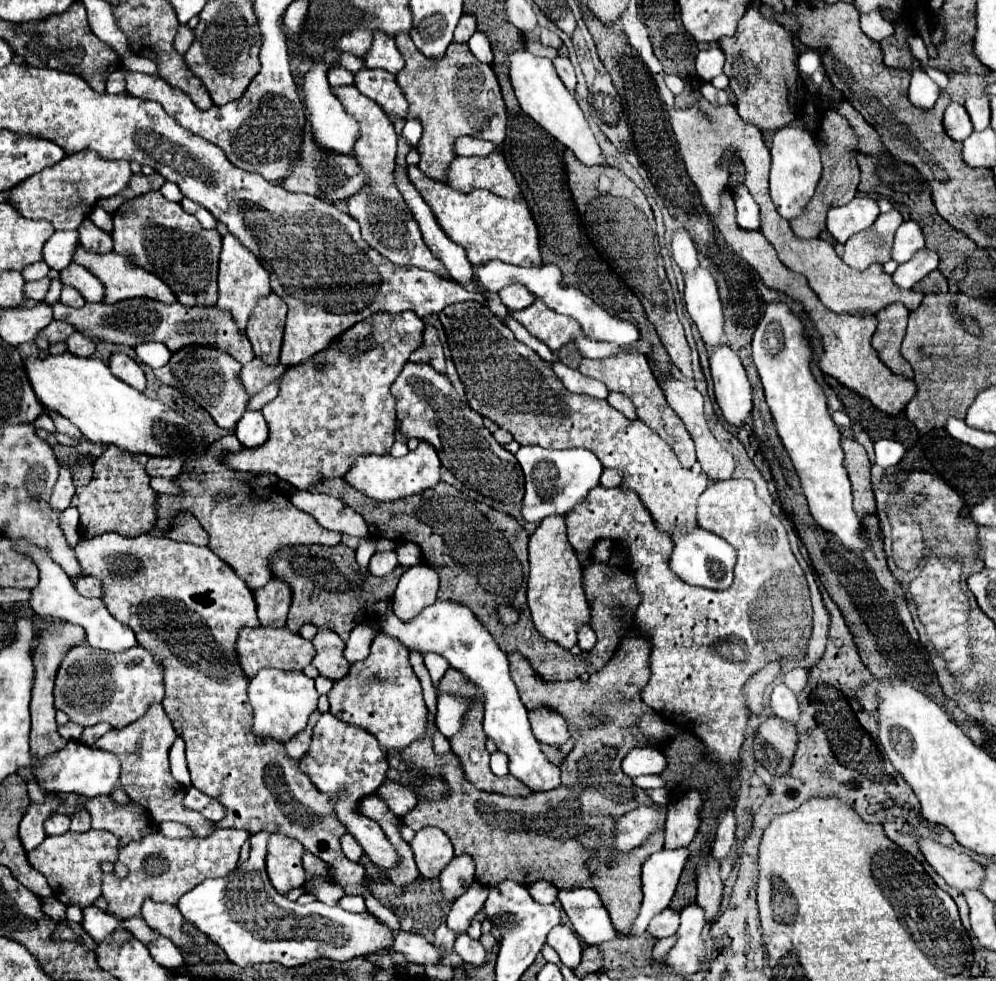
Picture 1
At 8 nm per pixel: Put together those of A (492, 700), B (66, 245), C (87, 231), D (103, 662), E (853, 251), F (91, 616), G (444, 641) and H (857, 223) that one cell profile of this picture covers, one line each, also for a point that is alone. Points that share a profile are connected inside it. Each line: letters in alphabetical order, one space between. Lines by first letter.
A G
B
C
D
E
F
H

